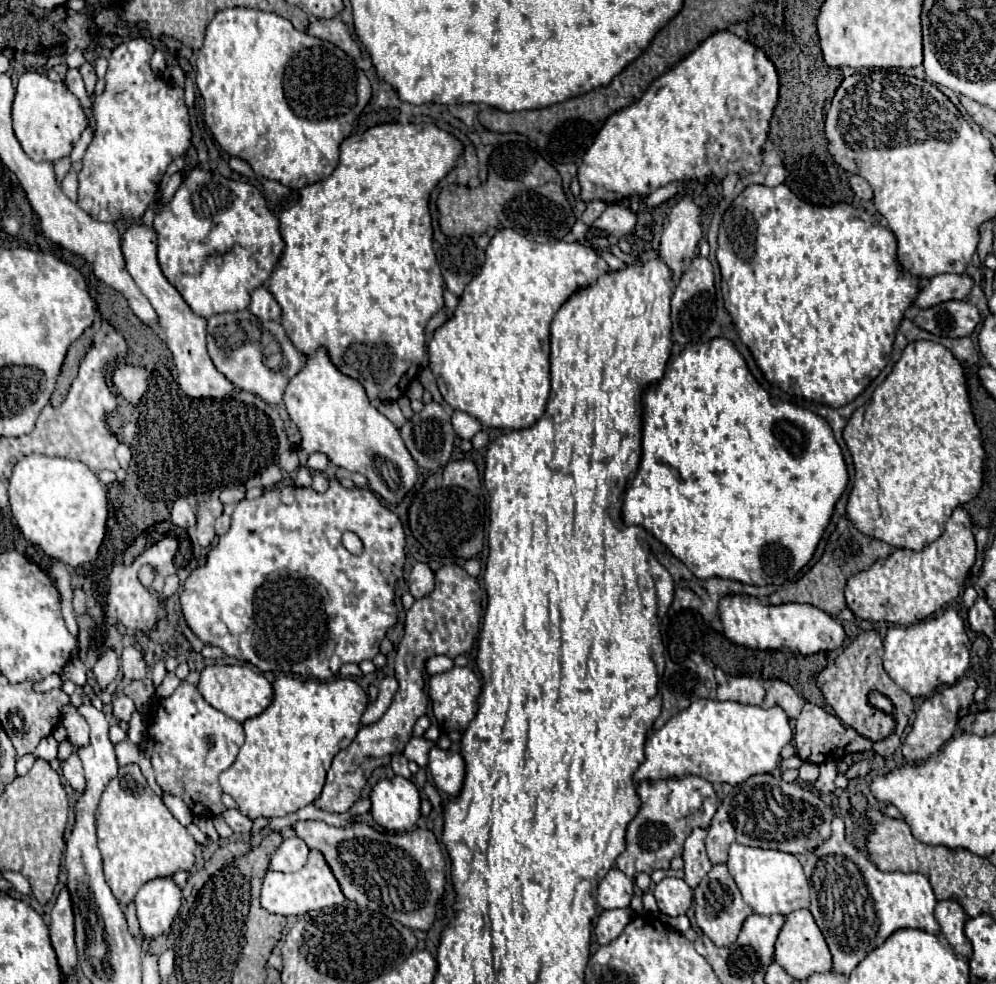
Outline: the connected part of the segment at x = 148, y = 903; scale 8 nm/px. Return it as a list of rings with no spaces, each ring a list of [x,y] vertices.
[[[154,878],[138,890],[134,902],[142,934],[154,938],[170,930],[180,908],[180,888],[172,878]]]

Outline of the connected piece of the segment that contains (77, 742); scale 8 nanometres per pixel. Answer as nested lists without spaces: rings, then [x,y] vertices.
[[[72,704],[62,708],[62,724],[68,732],[68,740],[76,748],[88,746],[88,722],[78,714],[78,710]]]

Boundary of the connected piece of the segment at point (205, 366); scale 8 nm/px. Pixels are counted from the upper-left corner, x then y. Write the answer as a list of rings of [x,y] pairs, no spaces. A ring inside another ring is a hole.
[[[130,226],[122,236],[122,252],[126,258],[126,268],[144,296],[150,300],[158,314],[158,324],[164,330],[166,344],[174,356],[174,364],[178,370],[178,384],[180,390],[190,398],[226,398],[234,396],[234,384],[216,370],[208,352],[206,352],[206,320],[196,316],[178,290],[166,280],[158,266],[156,258],[156,232],[146,226]]]

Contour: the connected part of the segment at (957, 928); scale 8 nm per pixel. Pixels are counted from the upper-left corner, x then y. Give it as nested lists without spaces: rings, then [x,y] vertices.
[[[954,900],[938,902],[936,904],[936,920],[942,928],[942,934],[952,944],[954,952],[964,956],[964,958],[970,958],[972,956],[972,944],[968,942],[968,938],[964,934],[964,924],[966,924],[964,908]]]

